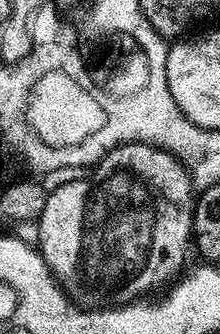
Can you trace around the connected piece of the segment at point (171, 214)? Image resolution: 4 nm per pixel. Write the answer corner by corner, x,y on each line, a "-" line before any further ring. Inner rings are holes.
127,141
121,145
115,145
109,153
105,153
96,163
94,171
95,173
91,177
78,177
75,181
66,181
63,185
56,186
55,189
51,188
46,194
44,211
36,222
36,228
38,228
36,245
42,258
46,260
46,266
49,267
51,273
71,294
73,294
72,292
95,293
98,297
107,297
110,300
107,302
110,303
125,302
128,295
149,294
146,292
153,285
163,284
162,286
165,286
171,279
177,278
183,272
182,264
186,261
186,248
191,248
192,245
192,213
187,206
185,209
181,205
182,197
192,193
192,178
186,166
168,151
159,149
157,145
145,145
142,141

